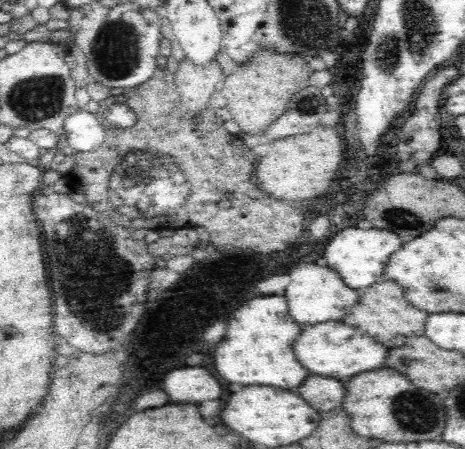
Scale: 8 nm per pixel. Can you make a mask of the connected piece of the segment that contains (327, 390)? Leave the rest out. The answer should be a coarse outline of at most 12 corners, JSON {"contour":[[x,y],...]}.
{"contour":[[308,376],[295,392],[320,412],[341,408],[344,382]]}

